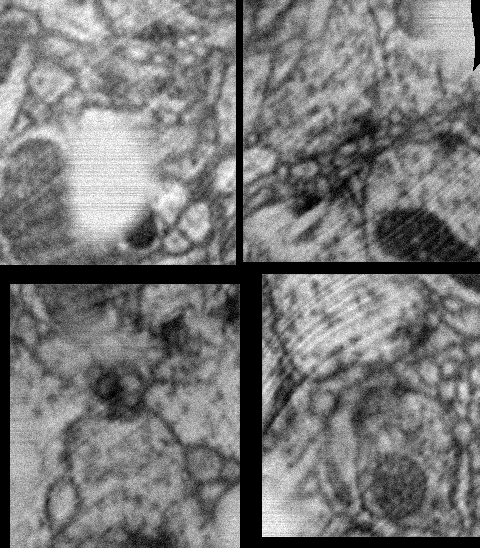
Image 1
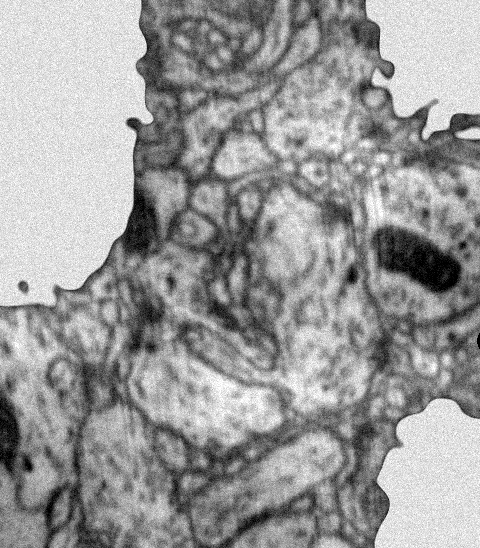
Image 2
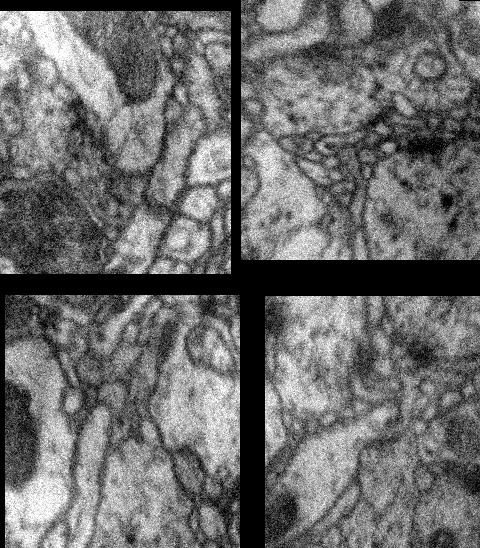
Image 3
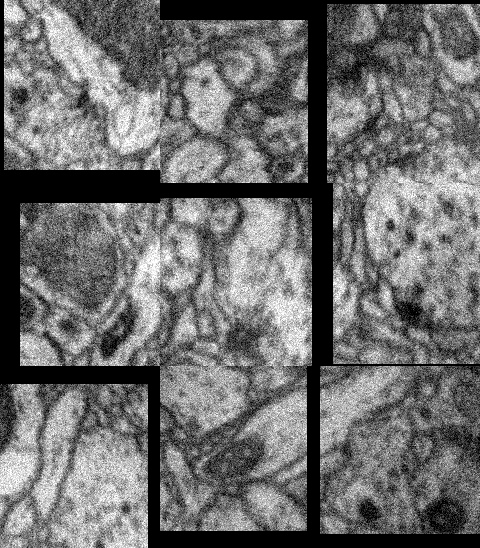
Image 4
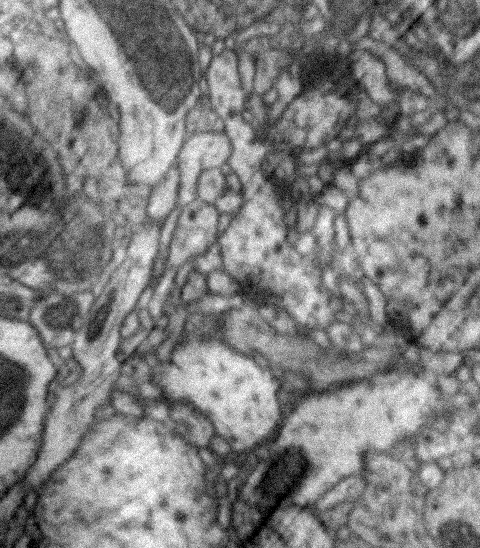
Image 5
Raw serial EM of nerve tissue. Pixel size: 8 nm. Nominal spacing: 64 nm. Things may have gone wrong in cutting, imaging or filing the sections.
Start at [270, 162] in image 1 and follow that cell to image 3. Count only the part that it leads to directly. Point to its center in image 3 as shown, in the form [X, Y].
[220, 157]

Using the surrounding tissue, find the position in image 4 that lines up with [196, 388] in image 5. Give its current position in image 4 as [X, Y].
[167, 387]

